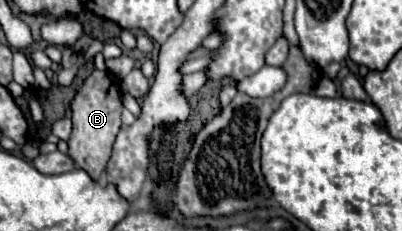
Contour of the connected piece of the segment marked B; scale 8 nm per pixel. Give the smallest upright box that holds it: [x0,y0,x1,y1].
[68,70,122,180]

